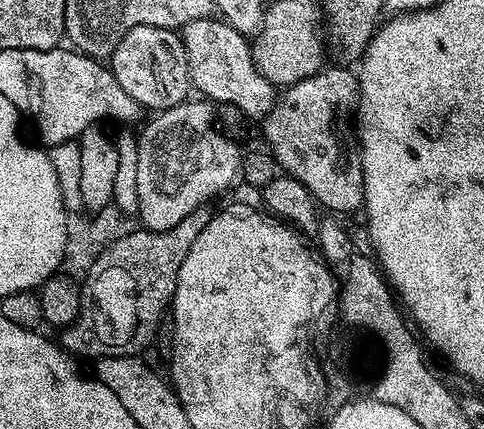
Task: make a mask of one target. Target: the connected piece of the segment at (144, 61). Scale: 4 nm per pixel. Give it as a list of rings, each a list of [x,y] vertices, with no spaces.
[[[153,26],[130,28],[130,32],[122,36],[118,48],[114,48],[110,69],[114,80],[122,84],[122,88],[129,96],[134,96],[134,100],[138,100],[141,108],[145,111],[152,110],[148,112],[174,108],[185,101],[193,89],[184,41],[177,31],[166,28]]]

